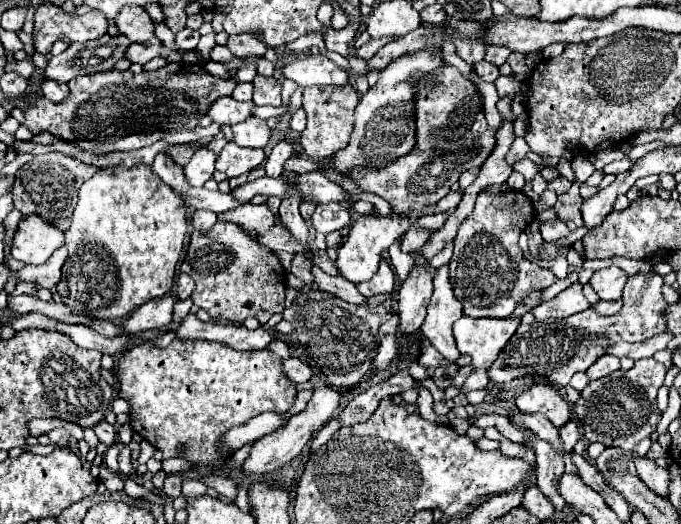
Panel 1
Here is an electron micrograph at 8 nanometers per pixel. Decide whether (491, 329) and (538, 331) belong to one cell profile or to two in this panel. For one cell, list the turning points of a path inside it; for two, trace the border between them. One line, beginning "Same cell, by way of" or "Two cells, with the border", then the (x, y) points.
Two cells, with the border (488, 380), (486, 371), (493, 365), (493, 362), (506, 346), (506, 343), (512, 338), (512, 335), (517, 331), (520, 324)

